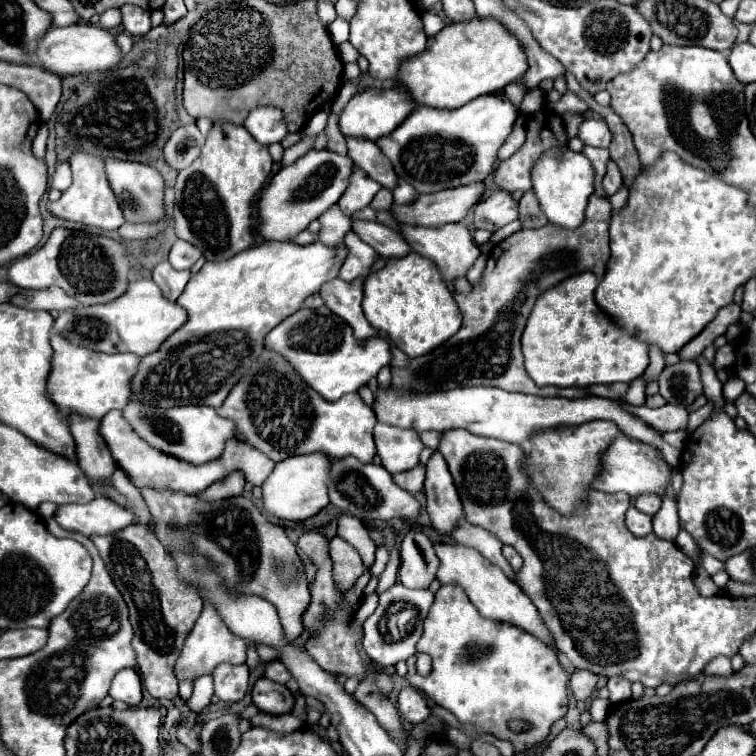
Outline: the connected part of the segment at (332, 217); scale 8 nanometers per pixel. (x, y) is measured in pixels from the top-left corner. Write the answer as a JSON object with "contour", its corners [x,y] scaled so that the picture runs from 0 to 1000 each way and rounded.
{"contour":[[[442,270],[439,275],[434,275],[421,291],[426,296],[423,312],[421,312],[426,317],[426,323],[450,328],[455,323],[458,307],[466,304],[466,291],[455,280],[450,280],[447,270]]]}

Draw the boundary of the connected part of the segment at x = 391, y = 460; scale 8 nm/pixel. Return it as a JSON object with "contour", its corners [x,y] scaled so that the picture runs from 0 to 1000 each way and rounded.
{"contour":[[[503,558],[495,566],[495,585],[500,603],[505,606],[505,616],[516,627],[534,624],[537,619],[550,616],[556,608],[556,598],[561,595],[553,571]]]}

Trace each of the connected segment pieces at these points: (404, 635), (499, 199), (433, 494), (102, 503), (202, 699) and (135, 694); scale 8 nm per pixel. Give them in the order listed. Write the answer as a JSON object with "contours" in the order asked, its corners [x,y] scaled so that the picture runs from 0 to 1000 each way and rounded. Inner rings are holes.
{"contours":[[[[526,770],[508,786],[503,786],[500,804],[481,823],[481,860],[495,878],[511,884],[550,865],[548,854],[558,841],[558,823],[563,820],[571,796],[574,786],[569,780],[542,780]]],[[[659,251],[651,259],[640,262],[627,275],[627,299],[640,302],[648,307],[661,304],[664,299],[675,296],[685,288],[685,267],[677,262],[675,254]]],[[[579,595],[571,598],[563,614],[561,653],[563,677],[571,688],[571,696],[582,706],[598,706],[614,688],[614,669],[608,667],[608,656],[593,624],[590,608],[582,603]]],[[[130,653],[127,661],[116,667],[90,667],[79,669],[74,677],[74,690],[95,704],[106,704],[111,709],[140,709],[167,698],[177,690],[177,680],[169,672],[161,672],[143,656]]],[[[272,892],[272,894],[265,894],[259,902],[257,902],[257,915],[254,921],[249,923],[246,934],[257,942],[265,942],[267,937],[272,937],[278,931],[278,923],[283,918],[283,905],[280,905],[280,894]]],[[[159,886],[146,907],[146,921],[169,934],[183,934],[188,926],[188,905],[180,886]]]]}

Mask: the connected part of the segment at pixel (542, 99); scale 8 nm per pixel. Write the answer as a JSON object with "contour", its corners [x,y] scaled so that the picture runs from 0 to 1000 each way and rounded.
{"contour":[[[714,116],[698,119],[696,127],[693,127],[693,132],[690,132],[690,148],[693,151],[712,148],[714,143],[720,143],[720,138],[722,138],[722,124]]]}

